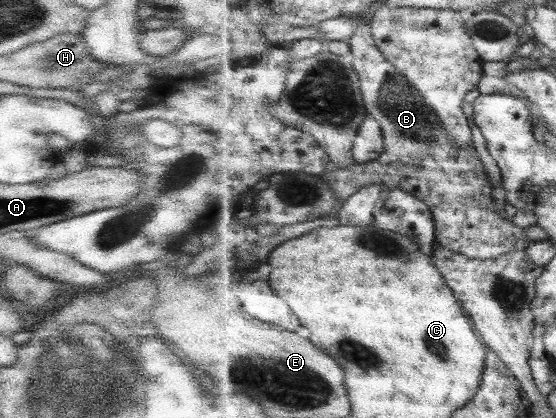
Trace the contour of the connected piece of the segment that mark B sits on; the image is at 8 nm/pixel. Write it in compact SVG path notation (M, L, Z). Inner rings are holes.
M371 19L370 22L366 20L361 23L361 27L351 37L350 44L354 57L353 68L359 77L363 102L367 113L380 122L385 137L385 149L384 154L377 161L356 164L350 169L337 169L323 174L324 181L337 195L341 205L363 188L382 185L390 190L398 189L414 194L425 201L435 221L435 241L458 254L470 259L496 259L503 253L528 248L532 242L526 239L526 229L514 225L513 219L507 219L504 213L501 215L496 211L496 205L492 199L495 186L488 181L486 169L478 158L478 153L472 146L462 148L461 143L453 139L442 127L437 114L430 109L429 105L426 105L418 90L405 78L405 74L402 74L382 53L372 33Z

